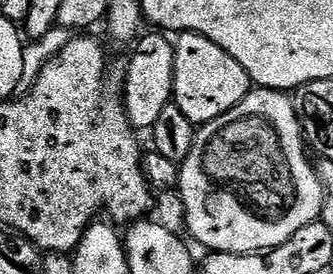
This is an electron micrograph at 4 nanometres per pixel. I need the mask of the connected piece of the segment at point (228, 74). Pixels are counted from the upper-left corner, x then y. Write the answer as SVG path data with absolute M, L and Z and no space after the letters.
M183 31L177 36L174 43L174 97L172 102L178 106L180 113L184 113L184 117L188 117L188 121L196 125L216 121L216 117L240 105L240 101L244 101L244 97L249 95L251 90L250 78L240 65L240 61L224 53L224 49L216 45L216 41L208 41L208 37L197 35L194 31Z

